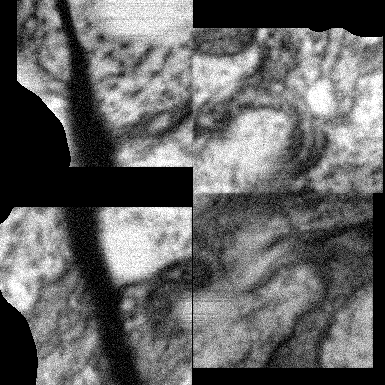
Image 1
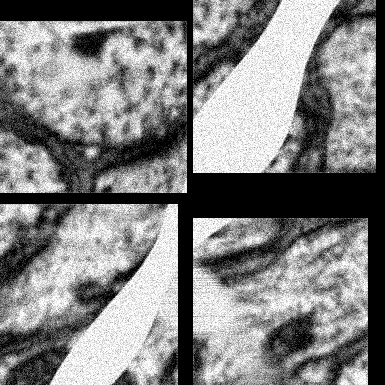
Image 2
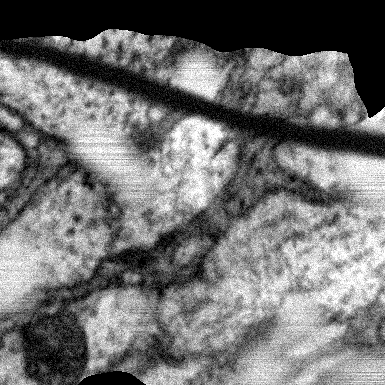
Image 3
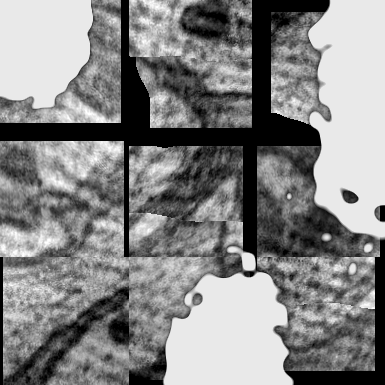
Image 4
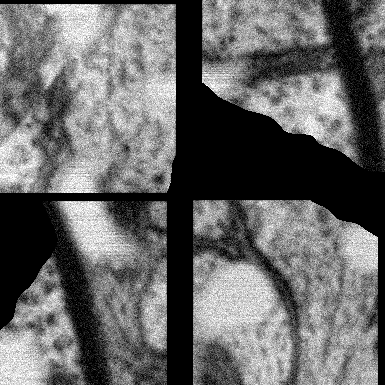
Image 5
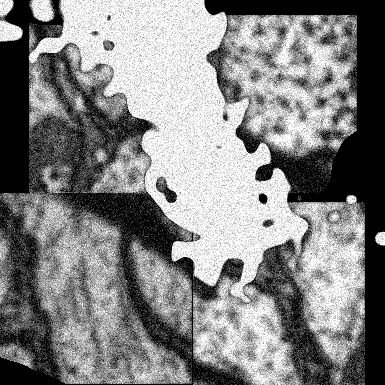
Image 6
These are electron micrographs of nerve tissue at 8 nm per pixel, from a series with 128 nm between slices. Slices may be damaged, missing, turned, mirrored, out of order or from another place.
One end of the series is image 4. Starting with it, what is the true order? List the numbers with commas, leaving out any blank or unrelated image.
4, 5, 6, 2, 3, 1

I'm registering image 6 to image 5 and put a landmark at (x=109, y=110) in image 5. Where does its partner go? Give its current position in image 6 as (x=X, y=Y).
(x=237, y=326)

